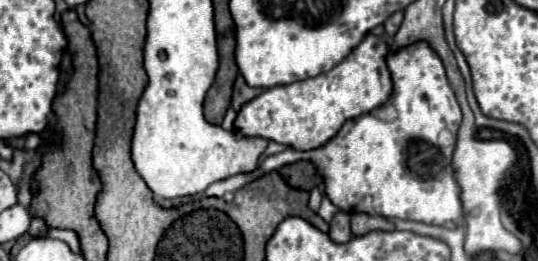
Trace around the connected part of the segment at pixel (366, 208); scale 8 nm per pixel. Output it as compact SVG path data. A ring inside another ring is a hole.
M418 40L388 52L386 64L392 74L392 94L388 102L374 108L372 112L344 122L340 132L324 146L306 152L286 148L280 154L268 156L262 162L262 168L254 174L238 174L228 180L214 182L196 196L184 196L176 200L156 198L156 202L162 208L172 208L174 204L186 204L200 196L224 198L226 192L236 192L264 172L278 170L296 160L308 160L316 166L318 176L324 180L328 200L342 212L364 212L370 216L402 218L430 226L456 228L462 222L462 204L460 188L454 180L450 162L462 114L448 84L442 60L426 40ZM440 134L452 134L452 140Z

